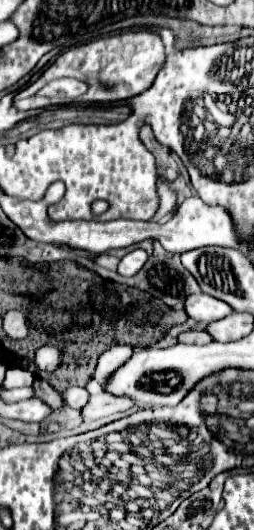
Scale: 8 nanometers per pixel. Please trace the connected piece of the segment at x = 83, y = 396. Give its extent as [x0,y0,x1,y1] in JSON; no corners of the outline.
[64,388,90,410]

